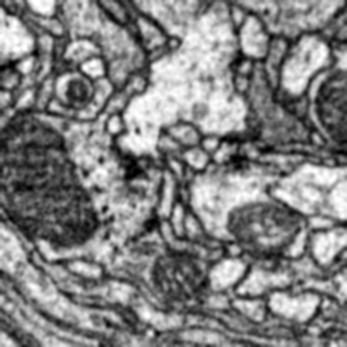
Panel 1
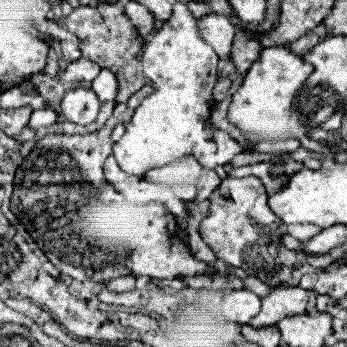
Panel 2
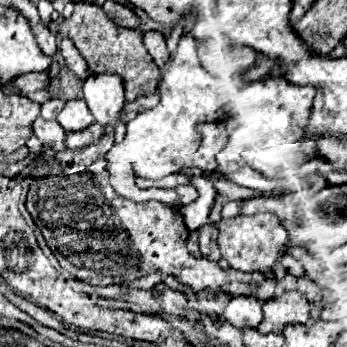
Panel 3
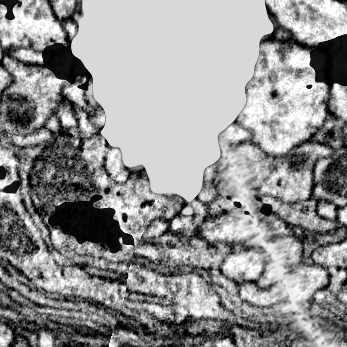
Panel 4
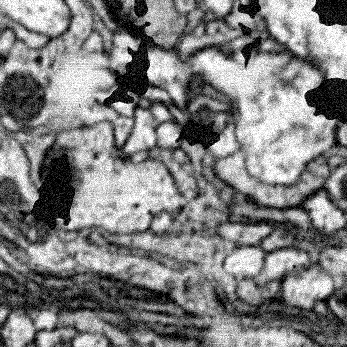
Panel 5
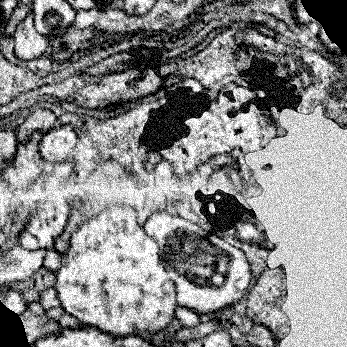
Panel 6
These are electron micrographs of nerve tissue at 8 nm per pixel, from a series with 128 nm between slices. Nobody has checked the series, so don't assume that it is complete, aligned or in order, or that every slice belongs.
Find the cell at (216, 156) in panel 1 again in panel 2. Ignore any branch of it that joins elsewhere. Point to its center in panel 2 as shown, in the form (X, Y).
(227, 149)

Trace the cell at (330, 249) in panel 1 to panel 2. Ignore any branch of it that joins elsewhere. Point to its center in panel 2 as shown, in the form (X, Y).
(332, 238)

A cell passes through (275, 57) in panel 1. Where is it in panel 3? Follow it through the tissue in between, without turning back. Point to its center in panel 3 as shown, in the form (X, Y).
(243, 59)

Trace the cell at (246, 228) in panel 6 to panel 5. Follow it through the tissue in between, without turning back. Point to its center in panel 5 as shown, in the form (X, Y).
(162, 114)

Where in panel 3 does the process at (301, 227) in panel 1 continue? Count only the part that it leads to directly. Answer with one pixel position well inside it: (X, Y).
(250, 243)

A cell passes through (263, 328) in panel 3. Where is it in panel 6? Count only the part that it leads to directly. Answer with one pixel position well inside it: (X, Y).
(27, 162)

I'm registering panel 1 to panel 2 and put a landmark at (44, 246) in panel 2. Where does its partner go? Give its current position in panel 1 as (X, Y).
(32, 226)

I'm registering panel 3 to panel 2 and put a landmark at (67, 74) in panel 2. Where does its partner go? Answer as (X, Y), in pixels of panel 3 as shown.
(59, 81)

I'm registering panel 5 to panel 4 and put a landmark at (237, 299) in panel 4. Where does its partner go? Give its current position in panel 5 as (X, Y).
(232, 304)

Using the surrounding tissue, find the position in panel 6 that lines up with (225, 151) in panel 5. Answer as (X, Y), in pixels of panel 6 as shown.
(149, 218)

